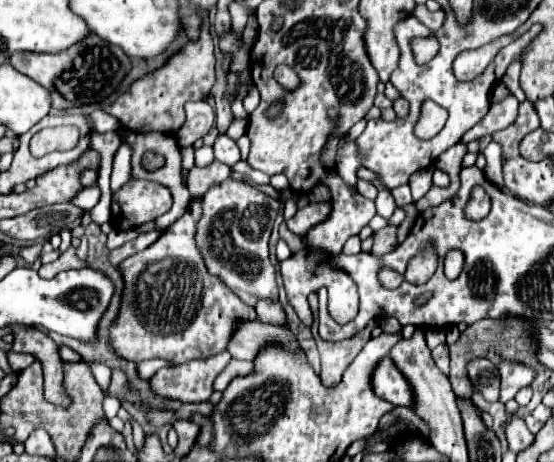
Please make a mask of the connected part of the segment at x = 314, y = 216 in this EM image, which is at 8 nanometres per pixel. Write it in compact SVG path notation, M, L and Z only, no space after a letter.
M308 203L306 207L298 209L296 215L286 225L292 233L304 237L312 225L316 225L328 217L326 211L330 211L330 207L326 207L326 203Z

